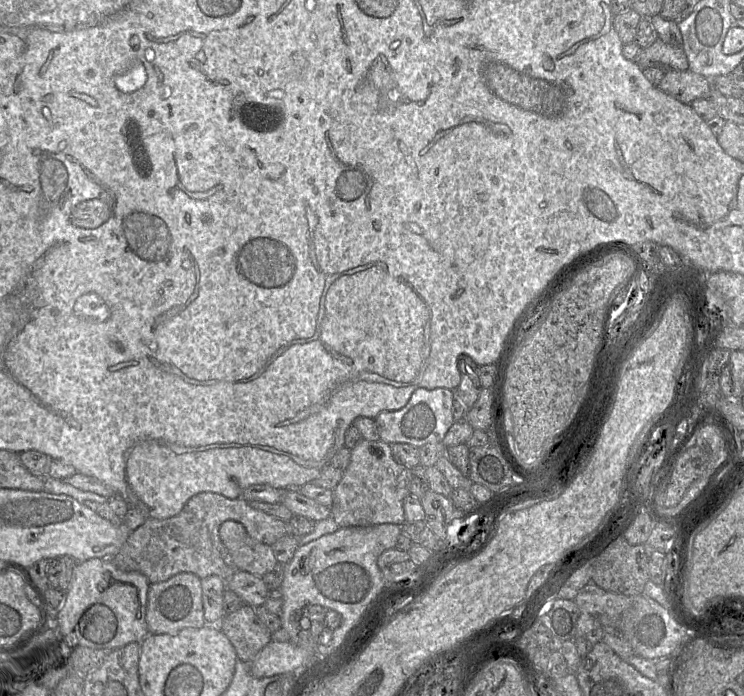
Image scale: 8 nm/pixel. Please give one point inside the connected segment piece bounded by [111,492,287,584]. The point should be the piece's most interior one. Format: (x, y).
(189, 542)

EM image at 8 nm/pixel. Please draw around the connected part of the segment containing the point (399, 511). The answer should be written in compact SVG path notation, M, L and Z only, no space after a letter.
M361 439L352 449L350 462L343 476L333 489L333 502L330 507L331 517L341 527L374 526L379 524L403 525L405 521L404 499L409 495L408 469L395 460L391 445L381 440Z

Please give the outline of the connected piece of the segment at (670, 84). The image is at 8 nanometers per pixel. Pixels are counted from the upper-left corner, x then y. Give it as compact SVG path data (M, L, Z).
M689 69L665 71L658 88L684 104L710 95L708 80Z

